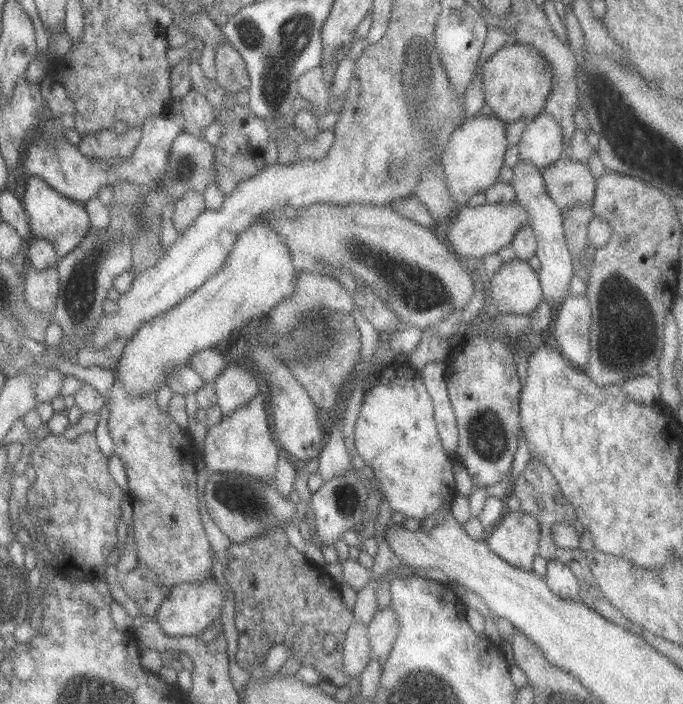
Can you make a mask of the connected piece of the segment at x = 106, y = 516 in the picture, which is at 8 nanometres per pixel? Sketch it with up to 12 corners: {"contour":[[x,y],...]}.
{"contour":[[49,434],[26,504],[53,569],[103,576],[125,493],[93,435]]}

